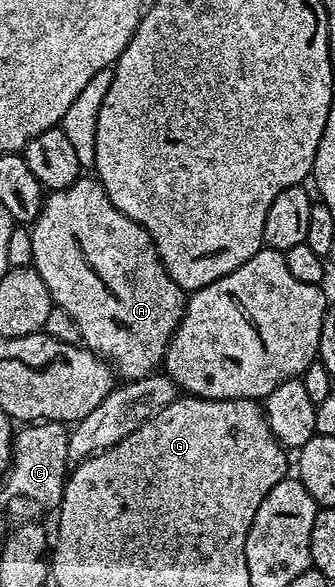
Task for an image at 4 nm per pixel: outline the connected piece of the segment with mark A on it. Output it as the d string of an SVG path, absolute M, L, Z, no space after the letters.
M79 177L68 188L53 190L45 196L40 215L28 229L32 241L32 267L40 275L40 279L44 279L44 287L48 287L51 302L57 308L68 311L68 315L72 315L72 319L75 320L78 328L81 344L97 353L105 361L110 362L119 378L135 381L155 372L165 362L166 349L174 338L174 332L178 329L178 324L182 321L182 315L186 311L187 294L179 289L177 283L172 279L172 275L168 275L168 271L156 251L152 235L148 235L148 231L144 231L144 227L140 227L140 223L128 219L128 215L124 215L124 211L116 208L108 199L107 192L104 191L97 178L85 177Z

